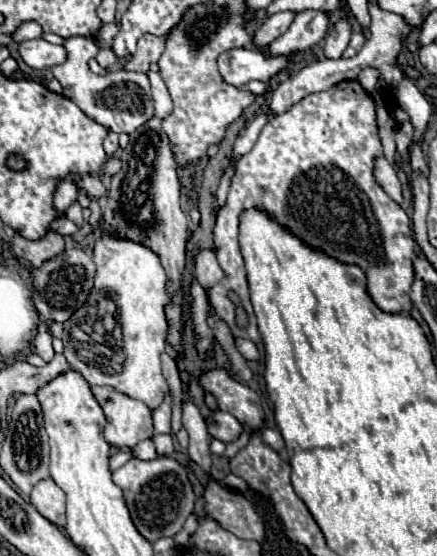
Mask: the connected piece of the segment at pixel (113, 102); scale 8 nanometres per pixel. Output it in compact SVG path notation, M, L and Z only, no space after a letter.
M70 37L64 47L68 51L68 59L62 65L54 65L52 73L62 85L62 95L72 99L90 119L98 121L106 129L114 133L132 133L140 125L144 125L154 115L154 103L150 95L150 83L146 73L134 73L120 69L118 73L96 75L90 71L88 61L94 57L94 39L92 37Z

